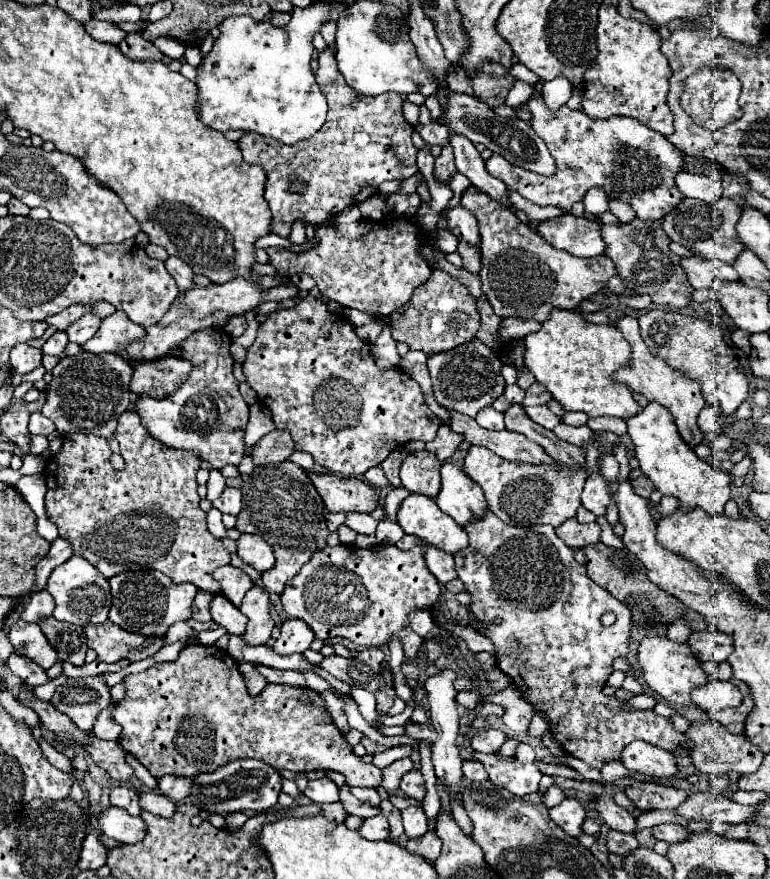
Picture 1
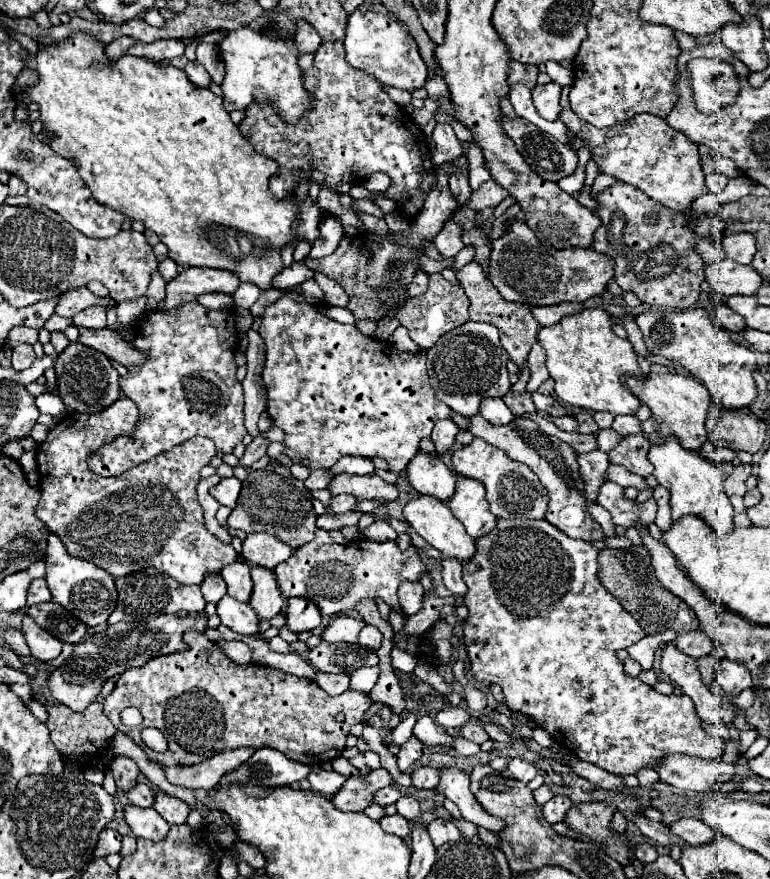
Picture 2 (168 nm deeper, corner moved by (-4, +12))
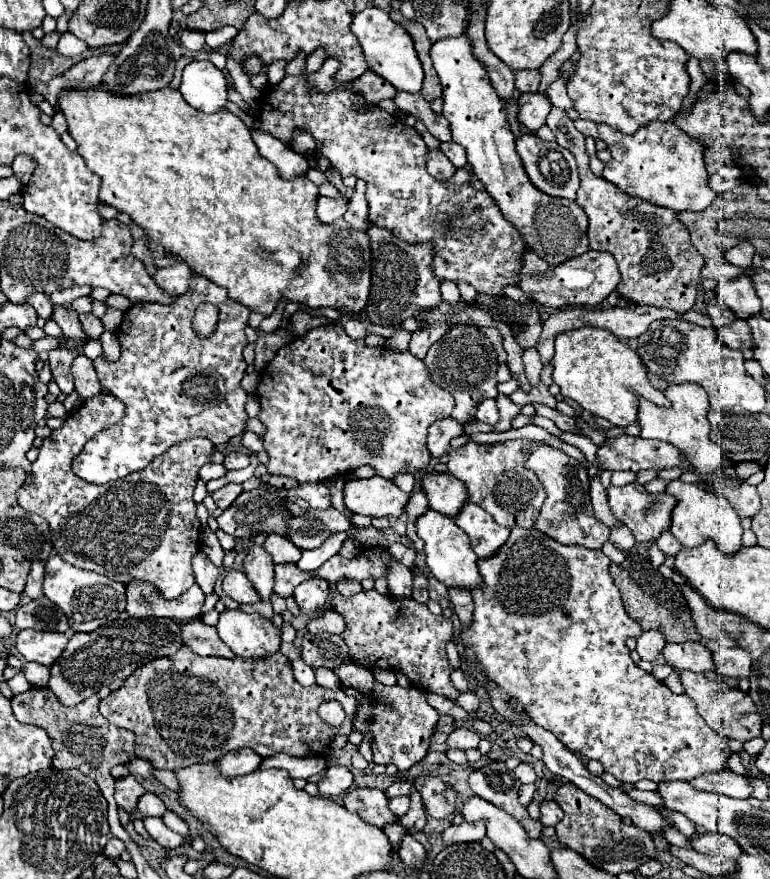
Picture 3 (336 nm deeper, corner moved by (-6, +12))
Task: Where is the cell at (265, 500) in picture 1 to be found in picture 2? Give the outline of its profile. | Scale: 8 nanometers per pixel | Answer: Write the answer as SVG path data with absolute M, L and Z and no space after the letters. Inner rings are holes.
M267 464L265 468L251 470L249 478L243 482L239 502L233 508L227 524L231 528L241 528L245 532L267 532L289 544L293 550L311 542L315 536L317 514L313 510L313 494L307 490L303 480L291 474L289 466Z

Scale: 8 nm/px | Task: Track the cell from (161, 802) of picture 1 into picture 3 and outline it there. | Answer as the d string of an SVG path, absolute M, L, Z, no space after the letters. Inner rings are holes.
M167 812L167 814L163 816L163 822L165 822L165 826L167 826L167 828L171 828L173 832L181 834L183 838L187 838L189 828L187 828L187 824L185 824L185 822L183 822L179 816L175 816L173 812Z

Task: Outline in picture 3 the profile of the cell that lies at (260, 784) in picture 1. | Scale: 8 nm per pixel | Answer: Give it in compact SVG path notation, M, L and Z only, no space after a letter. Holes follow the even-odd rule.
M277 754L277 756L269 756L261 762L261 768L279 768L279 770L287 770L291 778L309 778L321 770L327 768L327 760L321 756L313 756L313 758L293 758L293 756L285 756L285 754Z

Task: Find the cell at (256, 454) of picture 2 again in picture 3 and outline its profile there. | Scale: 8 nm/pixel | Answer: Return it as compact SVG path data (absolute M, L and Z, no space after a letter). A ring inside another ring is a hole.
M237 452L227 454L227 456L225 456L225 460L223 460L223 466L225 466L227 470L247 468L247 466L249 466L249 456L245 456L245 454L237 454Z

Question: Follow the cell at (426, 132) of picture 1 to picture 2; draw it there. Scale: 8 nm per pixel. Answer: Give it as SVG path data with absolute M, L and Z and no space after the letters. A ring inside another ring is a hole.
M437 122L431 138L433 138L435 144L437 144L435 152L432 152L431 155L432 163L435 164L435 166L439 166L439 164L443 164L443 162L449 162L449 160L453 160L453 158L457 158L457 156L463 154L463 146L461 146L461 142L457 140L451 124Z

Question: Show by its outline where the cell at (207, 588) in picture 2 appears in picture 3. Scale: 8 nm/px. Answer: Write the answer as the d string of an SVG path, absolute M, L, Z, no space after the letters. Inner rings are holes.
M197 552L197 554L193 556L193 574L195 574L195 582L201 586L201 590L203 590L205 594L211 594L219 570L217 570L217 568L213 566L213 562L205 556L205 552Z

